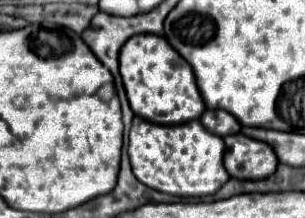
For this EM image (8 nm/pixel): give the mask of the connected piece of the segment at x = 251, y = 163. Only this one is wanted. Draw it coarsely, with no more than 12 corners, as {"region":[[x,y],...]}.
{"region":[[224,137],[224,167],[234,179],[264,179],[278,167],[268,143]]}

